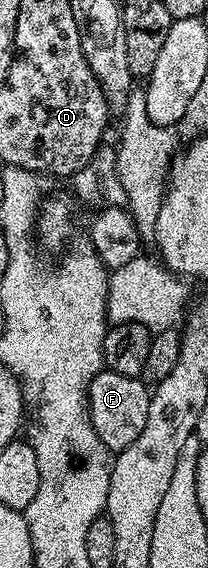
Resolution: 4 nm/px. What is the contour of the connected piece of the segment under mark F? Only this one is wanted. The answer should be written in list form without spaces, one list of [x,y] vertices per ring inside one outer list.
[[[109,368],[92,376],[92,382],[88,384],[88,418],[109,454],[122,452],[138,439],[138,435],[142,435],[146,415],[150,415],[151,398],[149,386],[140,377],[118,375]]]

